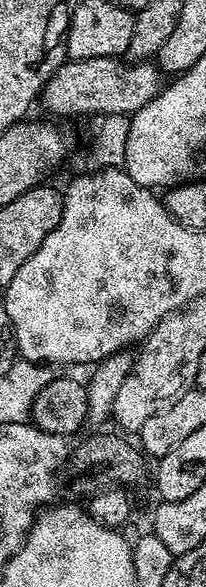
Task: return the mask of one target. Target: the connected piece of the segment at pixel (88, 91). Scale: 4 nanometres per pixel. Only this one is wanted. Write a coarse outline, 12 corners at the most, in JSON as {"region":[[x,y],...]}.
{"region":[[67,59],[39,94],[57,117],[132,115],[163,88],[149,61]]}

